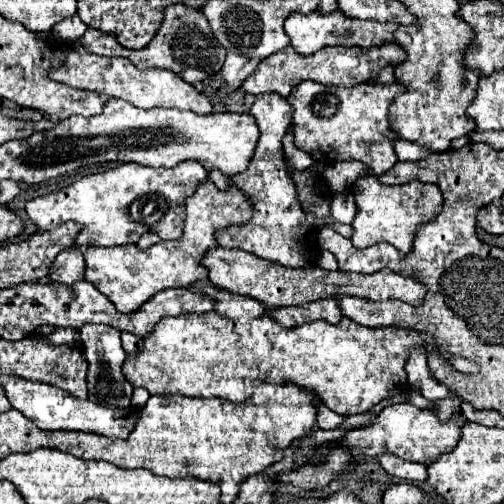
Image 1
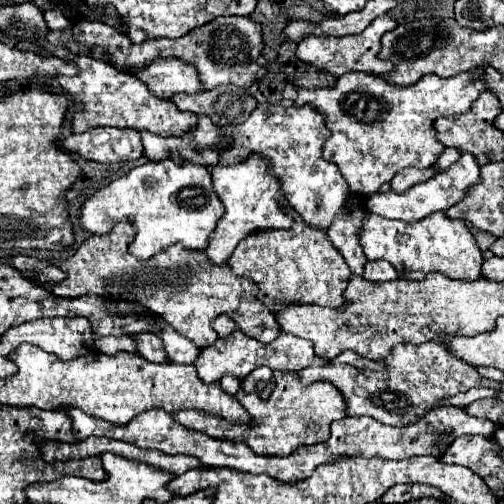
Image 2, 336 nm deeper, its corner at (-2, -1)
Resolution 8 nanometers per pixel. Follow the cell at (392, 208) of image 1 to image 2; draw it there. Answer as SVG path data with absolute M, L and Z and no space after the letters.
M445 211L431 213L419 221L399 221L399 219L385 219L377 213L365 213L363 225L359 229L359 243L367 261L389 261L401 279L423 279L427 273L437 271L451 279L471 281L481 277L481 263L483 255L469 233L467 225L459 219L449 219Z

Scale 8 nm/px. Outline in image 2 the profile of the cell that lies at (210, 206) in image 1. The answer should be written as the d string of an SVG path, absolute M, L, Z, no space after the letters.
M251 155L247 161L231 165L231 167L213 167L213 189L217 197L221 199L225 213L217 221L215 231L209 237L209 243L203 251L203 255L213 261L213 265L223 265L231 257L233 249L241 239L245 239L249 233L257 229L269 229L269 213L275 213L275 209L281 207L285 201L283 191L279 187L279 181L267 171L267 161L259 155Z

